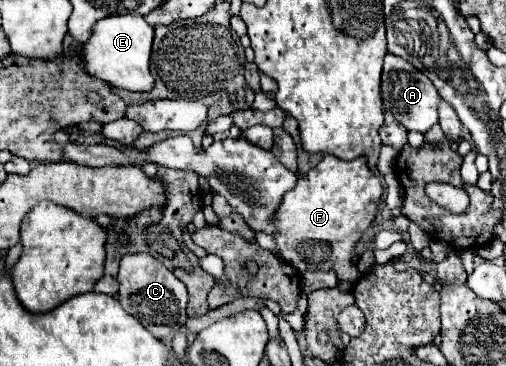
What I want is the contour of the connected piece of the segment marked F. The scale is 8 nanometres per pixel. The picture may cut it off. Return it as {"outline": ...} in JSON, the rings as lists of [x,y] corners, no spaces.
{"outline":[[[326,154],[316,168],[298,176],[296,188],[286,192],[282,204],[274,210],[270,222],[276,226],[272,234],[276,254],[300,274],[306,270],[332,270],[340,280],[358,280],[360,274],[350,264],[352,250],[374,220],[380,196],[380,178],[366,166],[366,158],[342,162]]]}

